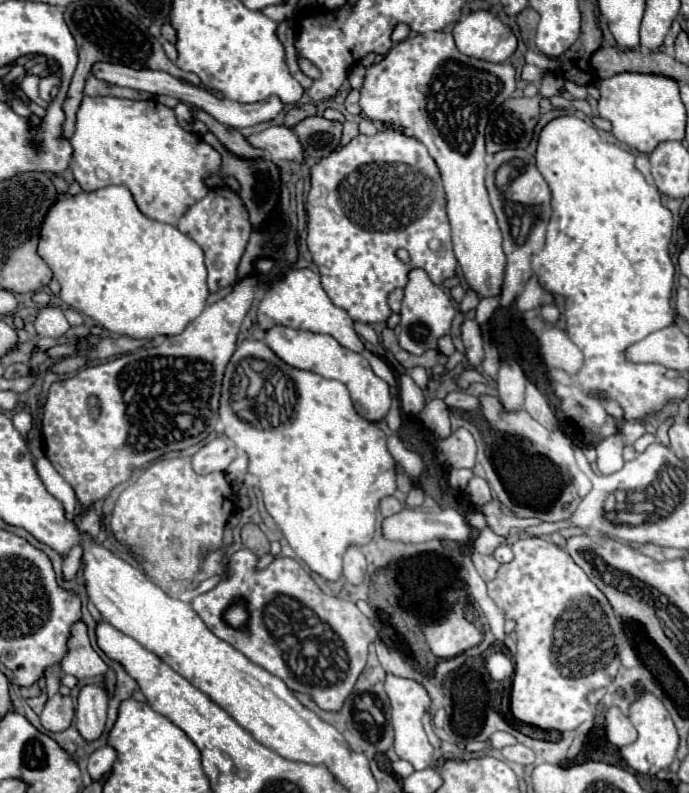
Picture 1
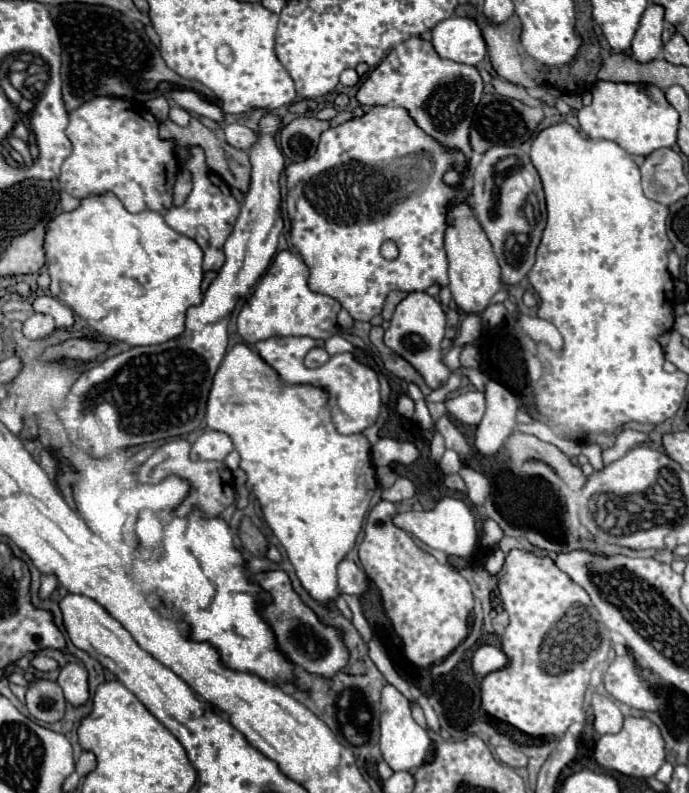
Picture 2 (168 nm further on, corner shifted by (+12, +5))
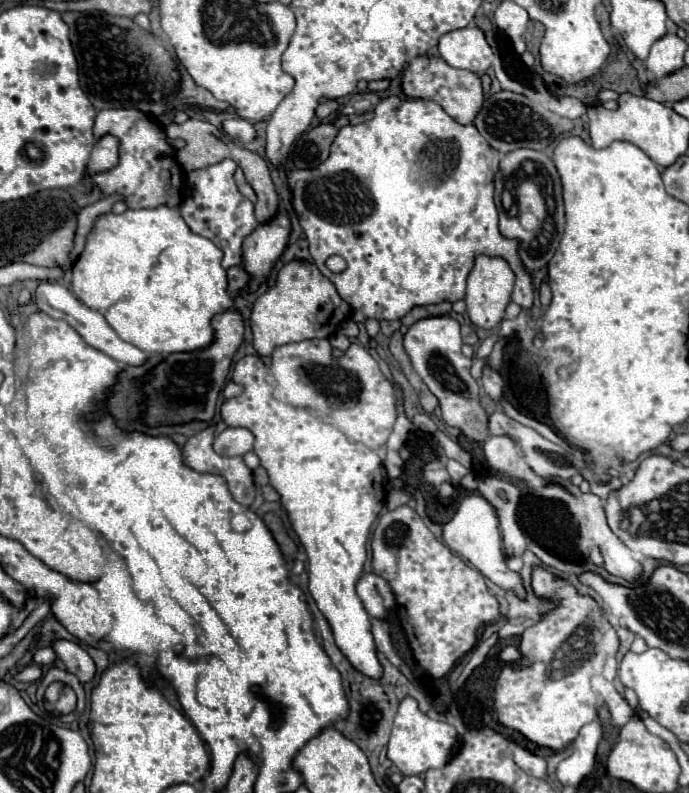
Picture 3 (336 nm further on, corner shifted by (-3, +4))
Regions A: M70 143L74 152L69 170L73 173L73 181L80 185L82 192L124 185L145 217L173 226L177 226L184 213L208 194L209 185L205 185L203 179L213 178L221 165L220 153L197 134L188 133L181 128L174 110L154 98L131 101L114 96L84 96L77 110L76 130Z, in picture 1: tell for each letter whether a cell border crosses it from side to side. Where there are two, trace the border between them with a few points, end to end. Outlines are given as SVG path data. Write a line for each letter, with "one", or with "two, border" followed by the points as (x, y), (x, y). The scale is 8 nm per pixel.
A: one

